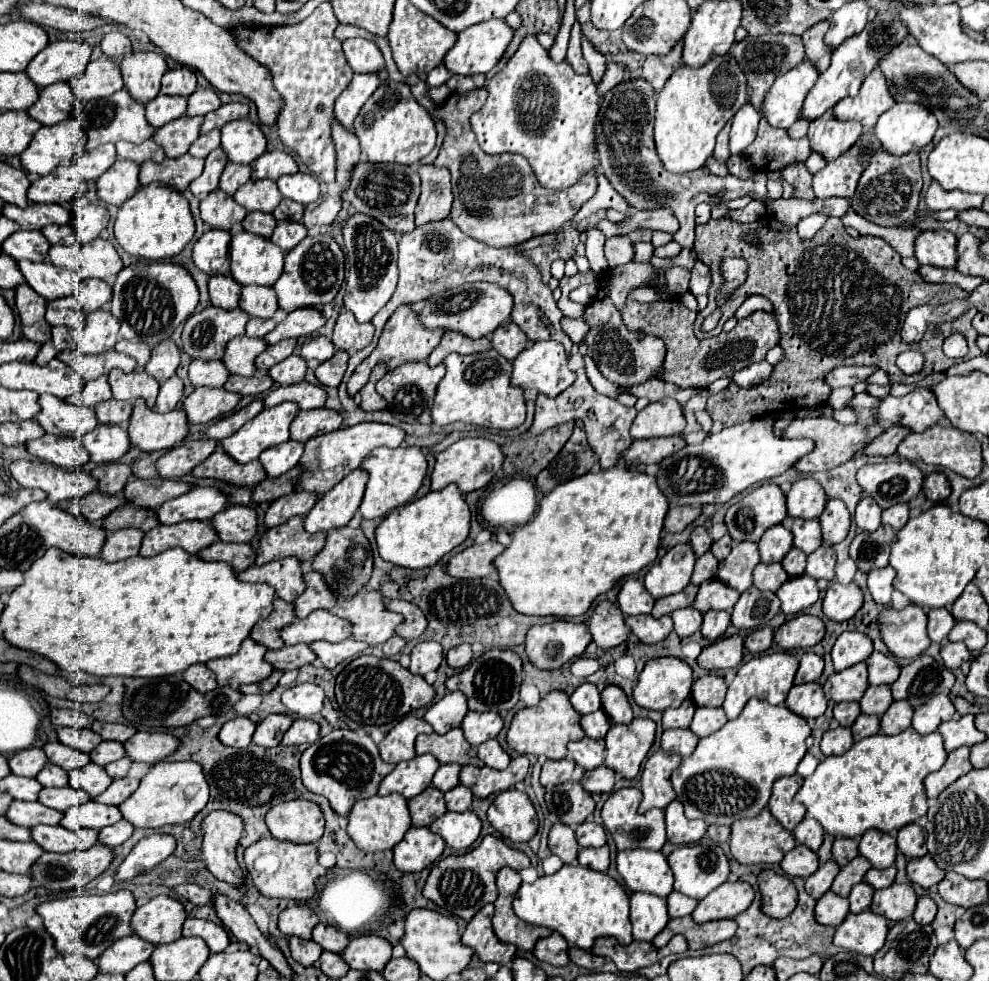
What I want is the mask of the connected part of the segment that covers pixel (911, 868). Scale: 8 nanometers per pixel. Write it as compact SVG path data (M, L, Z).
M926 854L926 856L922 856L922 858L912 858L912 860L908 862L906 872L908 872L910 882L912 882L912 884L920 884L922 888L930 888L930 886L938 884L938 882L944 878L944 874L946 874L944 870L940 870L940 868L936 866L936 862L932 860L930 854Z

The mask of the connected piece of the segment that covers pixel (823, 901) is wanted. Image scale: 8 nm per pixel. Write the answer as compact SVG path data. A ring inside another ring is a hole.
M828 890L816 904L816 920L826 926L840 926L848 914L848 900Z

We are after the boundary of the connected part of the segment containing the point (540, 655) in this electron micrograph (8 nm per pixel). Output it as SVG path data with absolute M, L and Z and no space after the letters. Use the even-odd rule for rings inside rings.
M554 620L548 624L532 626L524 646L530 664L540 670L556 670L572 658L578 658L590 642L592 636L584 624Z

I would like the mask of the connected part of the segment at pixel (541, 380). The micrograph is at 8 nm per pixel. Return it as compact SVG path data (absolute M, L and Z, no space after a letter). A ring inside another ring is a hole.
M532 342L512 362L512 384L520 388L536 388L546 396L558 396L574 380L576 374L568 368L568 356L560 342Z

